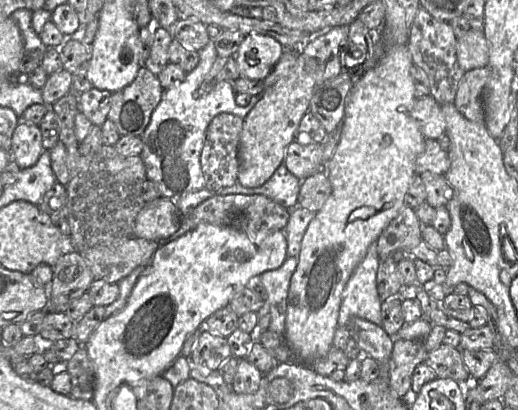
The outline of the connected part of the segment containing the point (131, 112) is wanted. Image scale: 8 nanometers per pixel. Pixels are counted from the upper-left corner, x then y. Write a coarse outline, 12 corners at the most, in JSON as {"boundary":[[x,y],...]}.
{"boundary":[[141,67],[111,94],[107,119],[141,136],[163,91]]}

